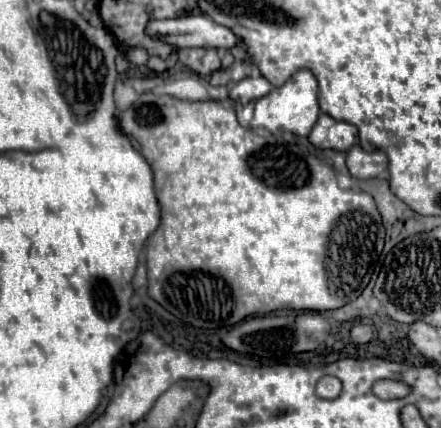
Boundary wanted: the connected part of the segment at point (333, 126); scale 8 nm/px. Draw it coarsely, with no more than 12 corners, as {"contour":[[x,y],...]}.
{"contour":[[321,113],[309,133],[319,149],[349,151],[357,127]]}

